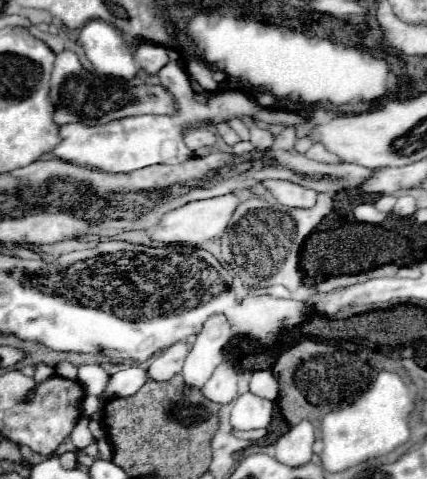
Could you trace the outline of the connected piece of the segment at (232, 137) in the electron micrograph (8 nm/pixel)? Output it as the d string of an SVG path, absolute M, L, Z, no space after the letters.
M216 124L216 130L218 130L218 136L220 136L228 146L234 146L236 142L240 142L238 134L236 134L228 124Z

